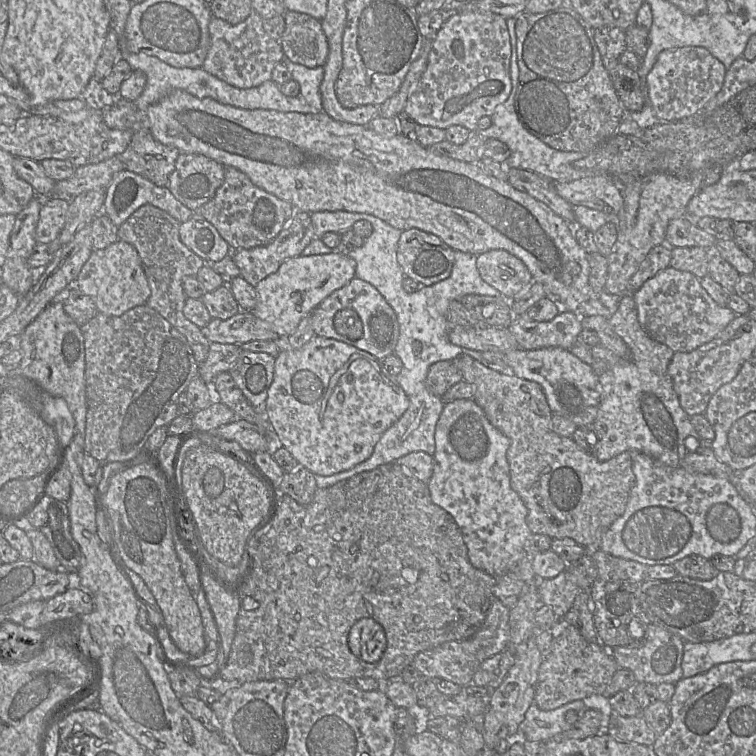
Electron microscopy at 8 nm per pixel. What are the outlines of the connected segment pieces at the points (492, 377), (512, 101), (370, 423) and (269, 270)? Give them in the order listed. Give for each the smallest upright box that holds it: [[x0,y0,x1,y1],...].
[[450,355,635,551],[478,17,600,183],[265,335,409,476],[231,211,314,287]]

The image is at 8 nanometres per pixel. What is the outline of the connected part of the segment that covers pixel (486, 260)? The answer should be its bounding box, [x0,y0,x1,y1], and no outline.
[476,250,534,300]

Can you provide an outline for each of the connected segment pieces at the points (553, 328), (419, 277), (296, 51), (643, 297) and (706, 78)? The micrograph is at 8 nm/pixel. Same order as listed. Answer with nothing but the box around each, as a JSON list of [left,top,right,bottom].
[[507,311,583,350],[397,228,454,286],[280,10,329,68],[633,267,736,352],[640,47,726,123]]

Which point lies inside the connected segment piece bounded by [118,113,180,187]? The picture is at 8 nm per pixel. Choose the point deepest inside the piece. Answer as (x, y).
(146, 156)

